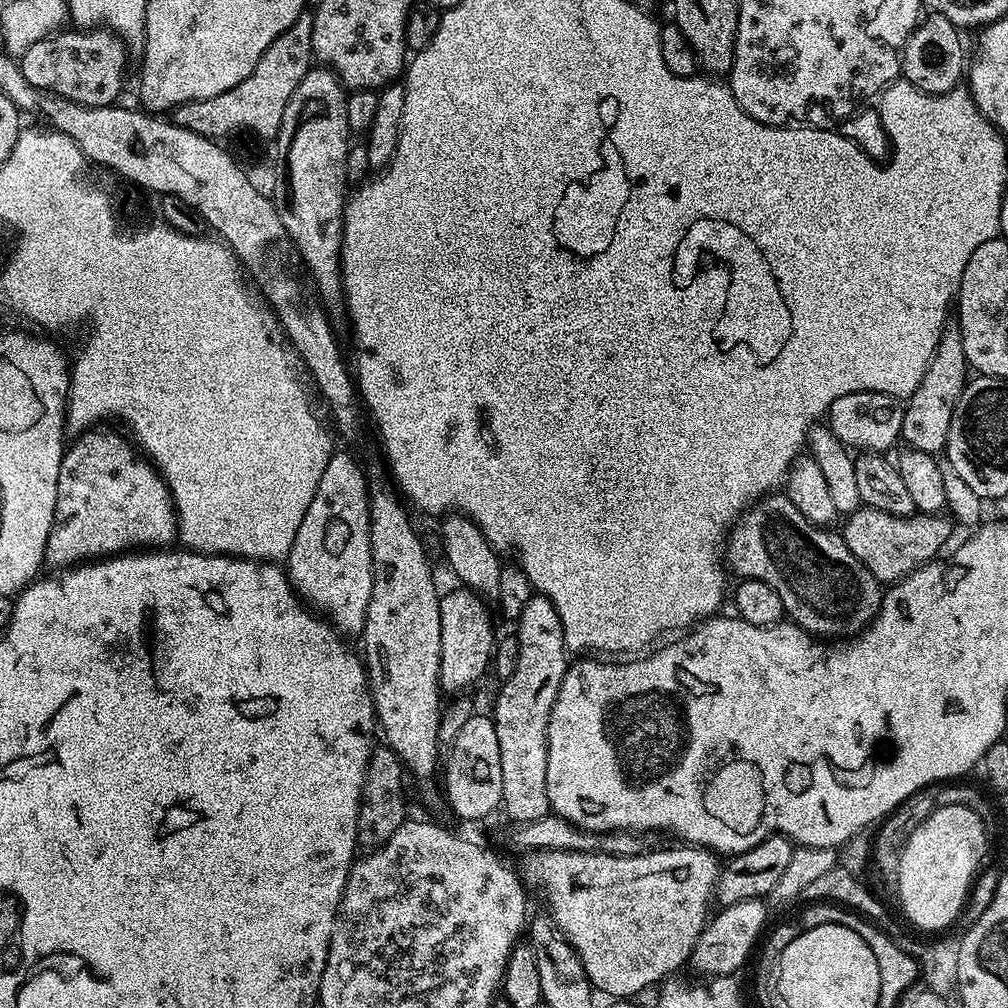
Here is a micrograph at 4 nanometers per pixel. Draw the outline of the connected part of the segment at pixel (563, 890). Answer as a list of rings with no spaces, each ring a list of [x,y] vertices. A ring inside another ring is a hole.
[[[695,846],[676,847],[680,848],[660,848],[657,852],[645,850],[637,856],[611,856],[599,850],[594,852],[566,852],[542,848],[527,853],[521,859],[524,861],[518,864],[518,872],[522,877],[523,883],[529,889],[541,888],[544,891],[544,900],[548,903],[549,908],[547,908],[547,911],[550,913],[554,923],[556,923],[557,930],[570,942],[570,946],[574,946],[578,958],[582,958],[582,966],[586,970],[588,981],[592,983],[592,987],[597,993],[605,992],[606,995],[612,996],[611,998],[633,998],[632,996],[638,995],[643,988],[648,988],[651,984],[656,983],[656,985],[659,985],[665,978],[679,973],[676,971],[683,964],[685,967],[691,961],[694,946],[698,942],[698,938],[702,934],[705,924],[710,919],[708,903],[710,905],[713,903],[716,880],[721,874],[722,868],[721,865],[716,865],[717,857],[709,852],[707,848],[698,848]]]

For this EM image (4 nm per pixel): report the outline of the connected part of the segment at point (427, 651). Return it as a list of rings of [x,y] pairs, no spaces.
[[[369,479],[367,483],[372,589],[364,619],[362,659],[368,669],[368,690],[372,693],[372,705],[376,707],[383,743],[396,753],[397,761],[411,775],[413,772],[418,779],[428,780],[436,772],[436,758],[442,754],[438,738],[442,713],[441,593],[436,592],[428,556],[400,502],[397,489],[384,480]]]

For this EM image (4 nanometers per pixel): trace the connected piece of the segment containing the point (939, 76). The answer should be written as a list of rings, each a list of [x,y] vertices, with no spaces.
[[[928,14],[912,29],[904,47],[900,49],[900,70],[903,79],[909,80],[918,90],[937,96],[953,92],[966,72],[964,44],[960,41],[961,29],[950,18]]]

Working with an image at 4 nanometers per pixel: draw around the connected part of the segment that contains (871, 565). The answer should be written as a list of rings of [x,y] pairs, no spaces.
[[[856,509],[847,517],[842,535],[850,554],[877,582],[891,586],[908,576],[921,564],[929,563],[941,555],[941,548],[953,530],[954,524],[944,514],[913,514],[891,516],[880,510]]]

